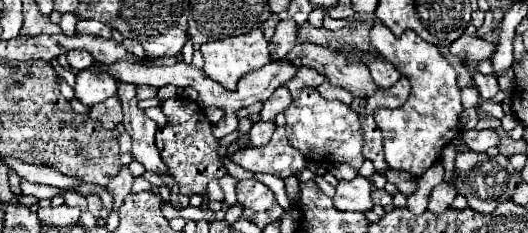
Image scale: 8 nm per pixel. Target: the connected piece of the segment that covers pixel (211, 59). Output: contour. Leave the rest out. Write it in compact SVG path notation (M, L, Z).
M260 28L250 30L248 34L242 34L242 36L232 36L232 38L226 38L226 40L208 42L200 48L200 52L204 56L206 76L210 76L218 84L222 84L226 90L236 90L236 84L242 76L246 76L248 72L254 72L254 70L258 70L258 68L262 68L264 64L270 62L268 40L264 38Z

